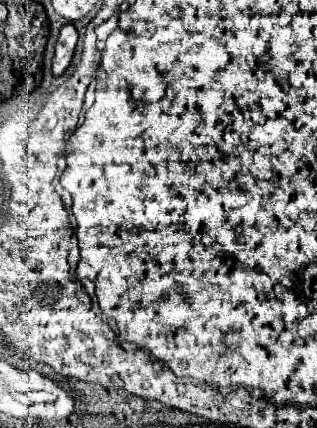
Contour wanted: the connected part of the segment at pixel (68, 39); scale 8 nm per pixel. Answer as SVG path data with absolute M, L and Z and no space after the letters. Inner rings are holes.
M65 24L61 28L57 44L55 44L55 58L53 58L53 74L55 76L61 76L67 70L67 66L73 58L75 44L77 44L77 30L73 24Z

